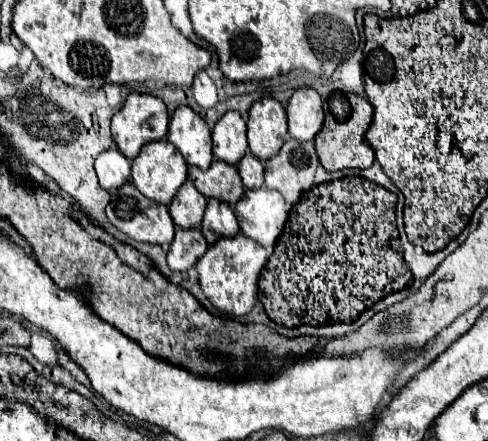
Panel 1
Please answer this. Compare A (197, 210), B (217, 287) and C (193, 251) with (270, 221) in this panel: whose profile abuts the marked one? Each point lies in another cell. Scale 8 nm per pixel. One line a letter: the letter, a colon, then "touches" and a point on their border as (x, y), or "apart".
A: apart
B: touches (252, 239)
C: apart

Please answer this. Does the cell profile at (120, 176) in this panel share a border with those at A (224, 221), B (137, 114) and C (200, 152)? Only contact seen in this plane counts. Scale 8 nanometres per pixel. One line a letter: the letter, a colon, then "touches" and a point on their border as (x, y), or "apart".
A: apart
B: touches (122, 153)
C: apart

